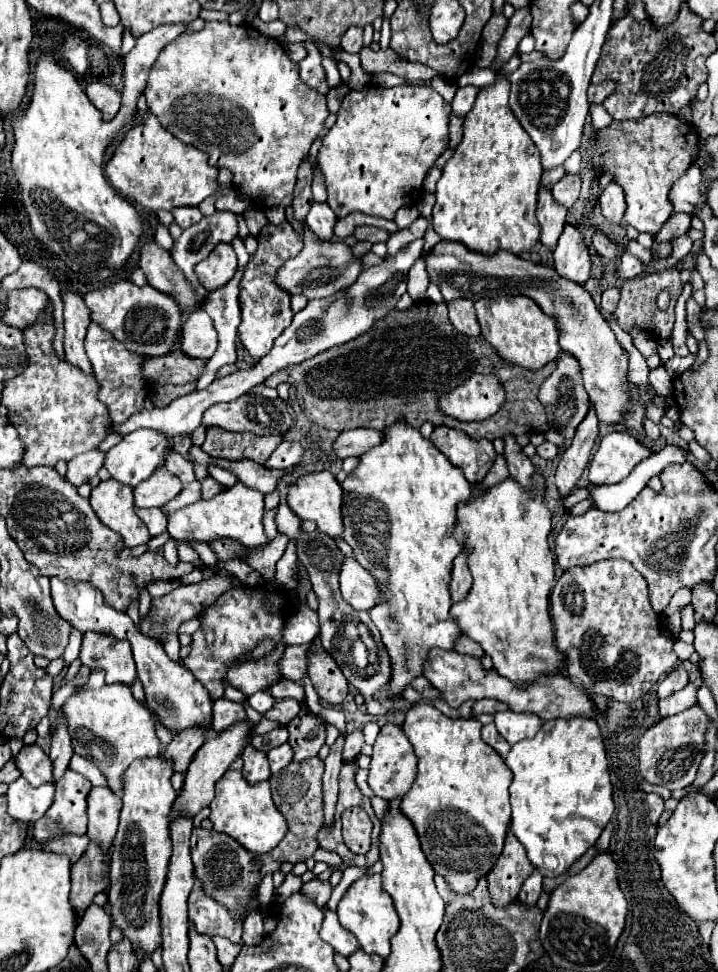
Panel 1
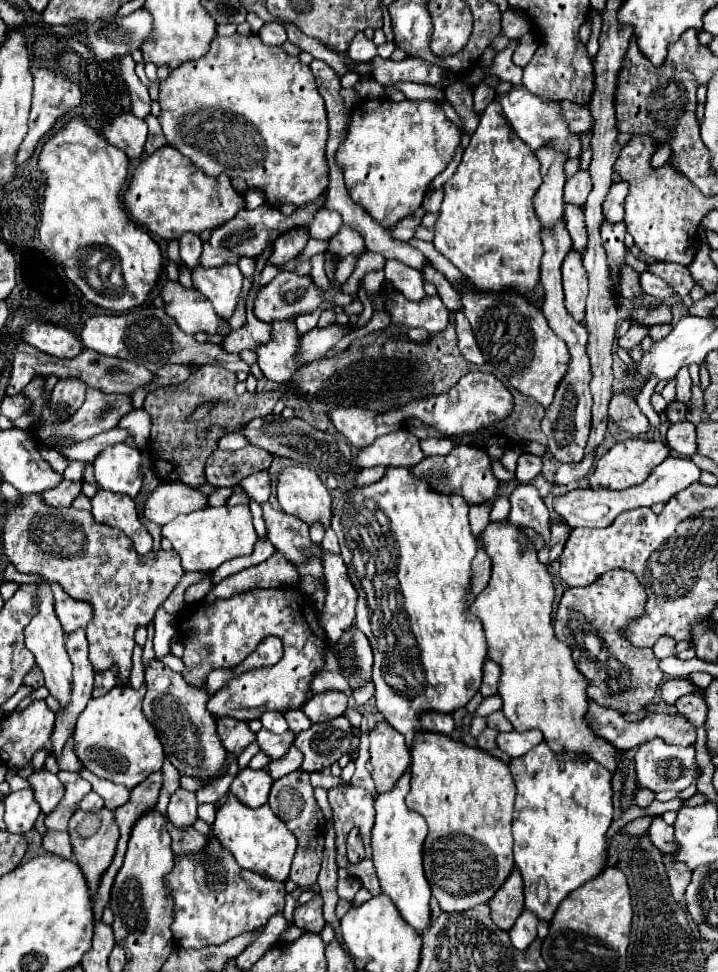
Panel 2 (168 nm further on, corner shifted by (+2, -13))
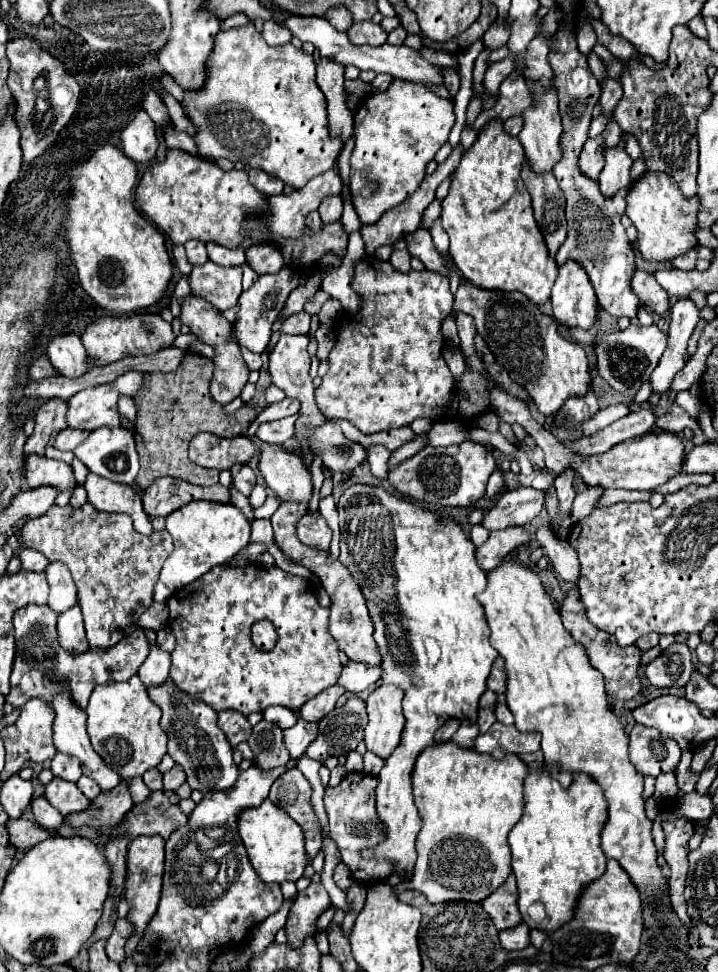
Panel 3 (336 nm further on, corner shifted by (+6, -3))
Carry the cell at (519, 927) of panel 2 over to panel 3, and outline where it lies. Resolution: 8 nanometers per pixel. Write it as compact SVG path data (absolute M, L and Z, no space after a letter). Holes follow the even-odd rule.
M521 922L519 926L515 928L509 928L509 930L501 930L499 932L499 940L501 940L501 946L505 950L523 950L525 946L529 946L529 928Z

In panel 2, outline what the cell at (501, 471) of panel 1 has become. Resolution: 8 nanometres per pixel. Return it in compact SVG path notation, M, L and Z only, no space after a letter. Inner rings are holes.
M481 502L477 506L471 506L469 520L475 538L479 538L479 532L483 532L483 528L489 524L489 512L491 512L491 502Z

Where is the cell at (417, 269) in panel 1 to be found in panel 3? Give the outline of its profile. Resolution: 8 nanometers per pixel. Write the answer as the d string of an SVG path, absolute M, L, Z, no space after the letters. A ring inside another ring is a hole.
M395 250L393 254L391 254L391 264L399 270L399 272L409 272L411 270L411 264L409 264L409 252L407 250Z

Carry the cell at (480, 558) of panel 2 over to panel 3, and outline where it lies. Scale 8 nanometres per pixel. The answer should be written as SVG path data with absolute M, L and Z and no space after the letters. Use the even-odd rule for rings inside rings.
M521 526L491 532L489 540L477 548L477 562L483 570L493 570L511 552L515 552L521 546L527 546L531 540L533 540L533 534Z

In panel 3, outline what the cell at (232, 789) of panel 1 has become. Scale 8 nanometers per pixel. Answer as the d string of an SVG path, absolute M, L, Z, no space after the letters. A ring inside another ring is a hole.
M265 800L261 806L241 812L239 834L247 848L251 866L255 868L257 876L263 882L267 882L267 884L271 884L271 882L283 884L285 880L297 882L303 876L303 870L307 866L303 830L295 820L291 820L289 814L285 814L281 808L277 808L271 800Z

